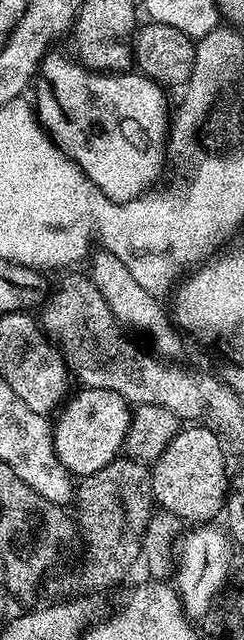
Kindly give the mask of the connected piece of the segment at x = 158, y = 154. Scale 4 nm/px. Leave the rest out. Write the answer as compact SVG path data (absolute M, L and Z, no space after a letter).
M51 51L45 58L41 60L39 70L40 80L45 80L41 86L38 84L37 101L35 100L35 112L37 120L41 122L41 126L45 128L50 139L60 147L64 153L69 154L73 164L85 172L87 179L91 179L91 183L95 183L95 187L99 187L99 191L103 191L103 195L107 195L112 201L130 201L132 197L140 197L142 193L152 190L153 185L161 177L161 168L165 165L165 143L167 147L167 138L170 136L170 120L171 105L165 102L166 90L161 85L145 76L140 71L128 72L102 72L89 69L88 66L78 63L76 60L65 61L65 57L57 51Z

